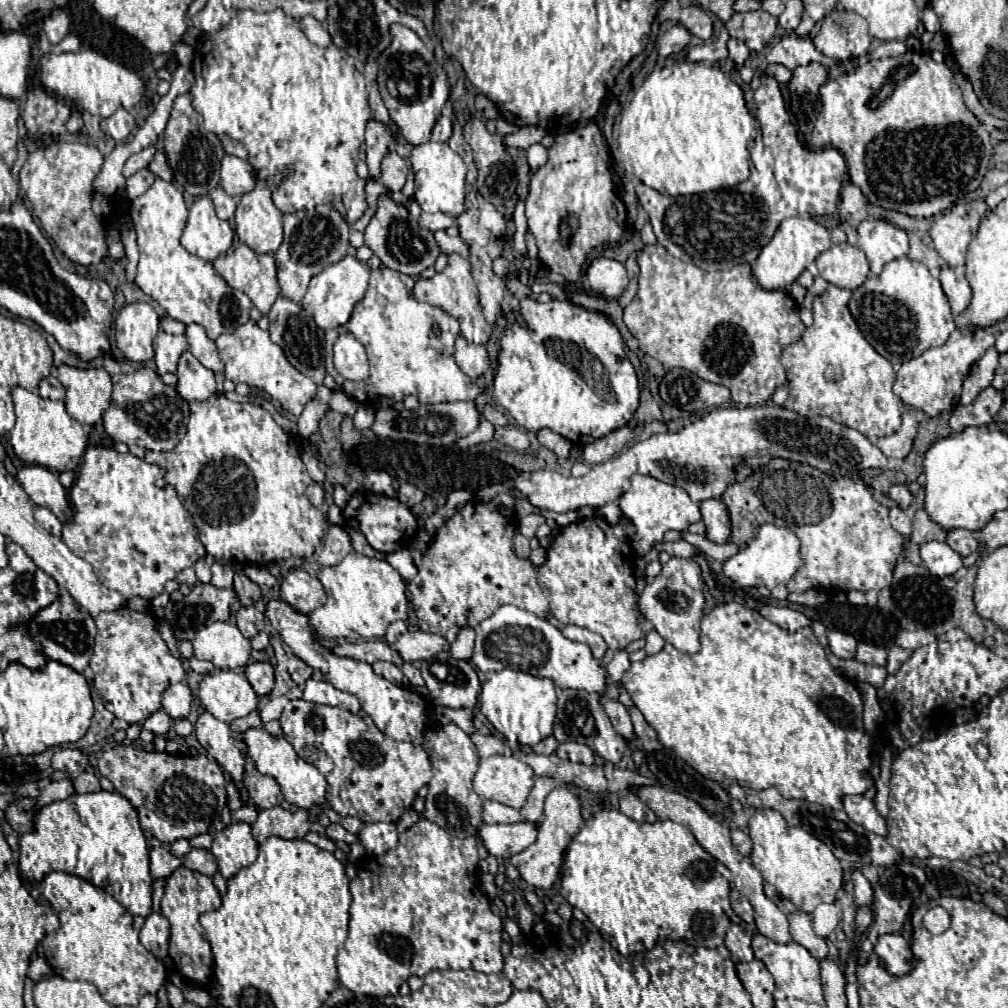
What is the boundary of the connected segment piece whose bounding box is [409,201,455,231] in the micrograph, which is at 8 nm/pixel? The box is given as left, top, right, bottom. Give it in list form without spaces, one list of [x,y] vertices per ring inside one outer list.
[[[415,201],[409,205],[409,211],[411,211],[413,219],[417,219],[417,223],[429,231],[449,229],[451,225],[455,225],[455,217],[445,215],[445,213],[425,213]]]

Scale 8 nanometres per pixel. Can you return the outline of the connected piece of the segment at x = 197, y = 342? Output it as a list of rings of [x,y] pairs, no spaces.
[[[191,323],[185,329],[187,341],[189,341],[189,351],[211,371],[215,371],[217,375],[223,375],[223,363],[219,359],[219,351],[215,341],[211,341],[205,333],[205,327]]]

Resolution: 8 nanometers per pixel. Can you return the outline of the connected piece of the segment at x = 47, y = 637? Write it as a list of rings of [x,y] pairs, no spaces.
[[[63,591],[63,595],[59,595],[57,601],[53,601],[49,607],[45,607],[33,617],[33,621],[29,623],[29,633],[35,641],[43,645],[43,653],[49,659],[59,661],[77,673],[83,673],[93,655],[93,639],[97,629],[93,617],[87,611],[81,611],[75,599],[67,591]]]

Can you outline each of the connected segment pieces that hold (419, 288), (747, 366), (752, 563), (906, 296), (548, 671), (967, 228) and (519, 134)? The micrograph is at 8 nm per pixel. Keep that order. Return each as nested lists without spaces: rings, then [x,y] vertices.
[[[455,253],[455,259],[451,255],[451,261],[447,263],[447,267],[439,273],[435,273],[431,279],[417,279],[415,287],[411,291],[411,297],[429,305],[435,305],[439,309],[443,309],[445,313],[453,315],[459,323],[461,323],[461,333],[467,341],[471,343],[487,343],[489,335],[491,335],[491,325],[487,325],[481,309],[479,309],[479,293],[477,293],[477,285],[471,277],[471,267],[469,263]]]
[[[645,245],[637,255],[637,263],[641,269],[639,291],[625,307],[623,321],[633,337],[639,339],[641,351],[661,361],[665,369],[681,367],[705,381],[725,385],[731,391],[731,399],[739,405],[769,403],[773,391],[787,383],[781,349],[795,343],[805,331],[795,299],[787,291],[763,289],[749,265],[707,273],[697,265],[675,259],[661,245]]]
[[[765,523],[759,527],[757,537],[751,543],[741,545],[741,551],[723,563],[723,573],[743,587],[765,585],[773,589],[779,583],[787,583],[797,573],[799,567],[801,567],[799,539],[787,527]]]
[[[907,257],[889,261],[879,275],[867,277],[867,281],[853,291],[849,311],[863,337],[895,367],[919,357],[929,347],[943,345],[955,331],[953,313],[939,279],[933,277],[923,263]]]
[[[501,605],[491,617],[481,621],[475,631],[477,639],[471,663],[483,673],[515,669],[535,677],[549,677],[557,687],[583,689],[599,695],[605,693],[605,669],[591,655],[591,649],[585,643],[575,643],[563,637],[561,631],[547,619],[541,619],[513,605]]]
[[[983,199],[965,201],[959,205],[953,205],[947,213],[941,213],[929,229],[929,235],[933,239],[933,245],[937,253],[947,261],[949,267],[961,267],[965,265],[967,245],[971,243],[983,209],[987,209]]]
[[[521,127],[515,133],[509,133],[503,137],[503,143],[509,147],[519,147],[519,149],[527,149],[533,143],[539,143],[543,139],[545,131],[541,127]]]

